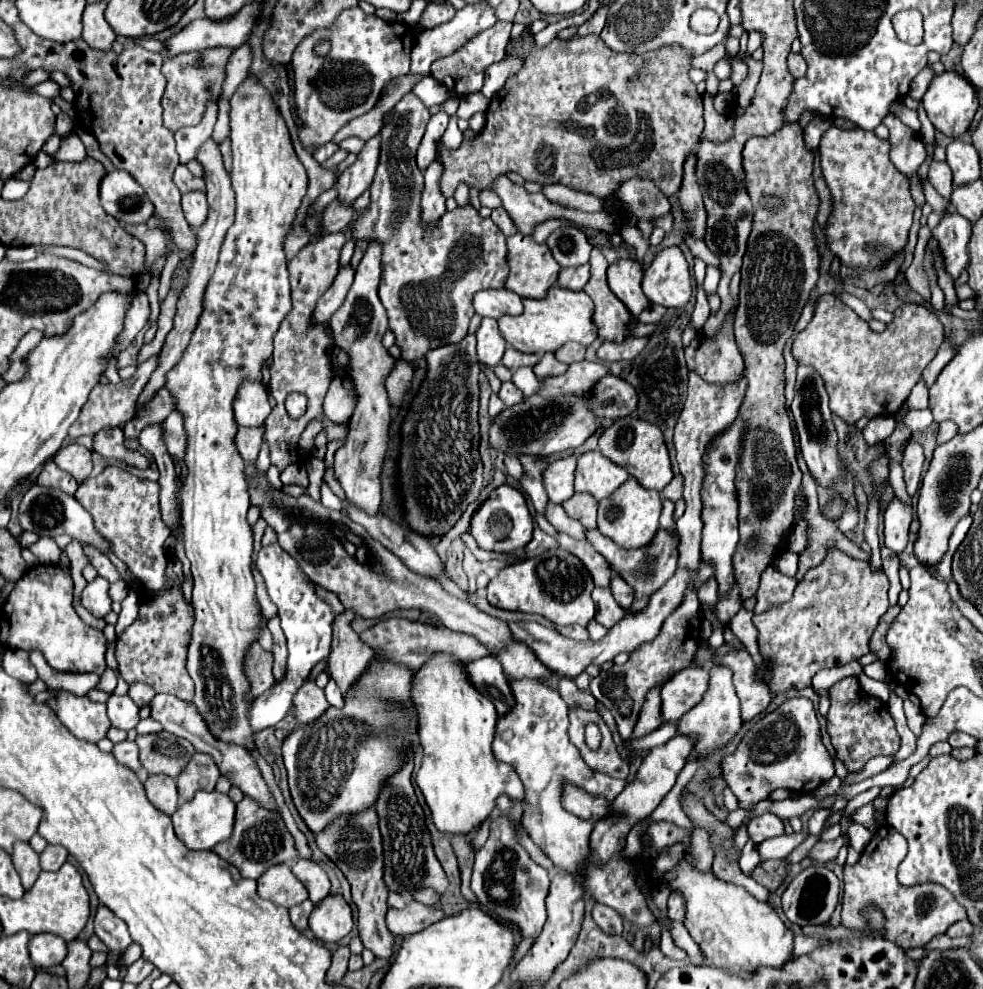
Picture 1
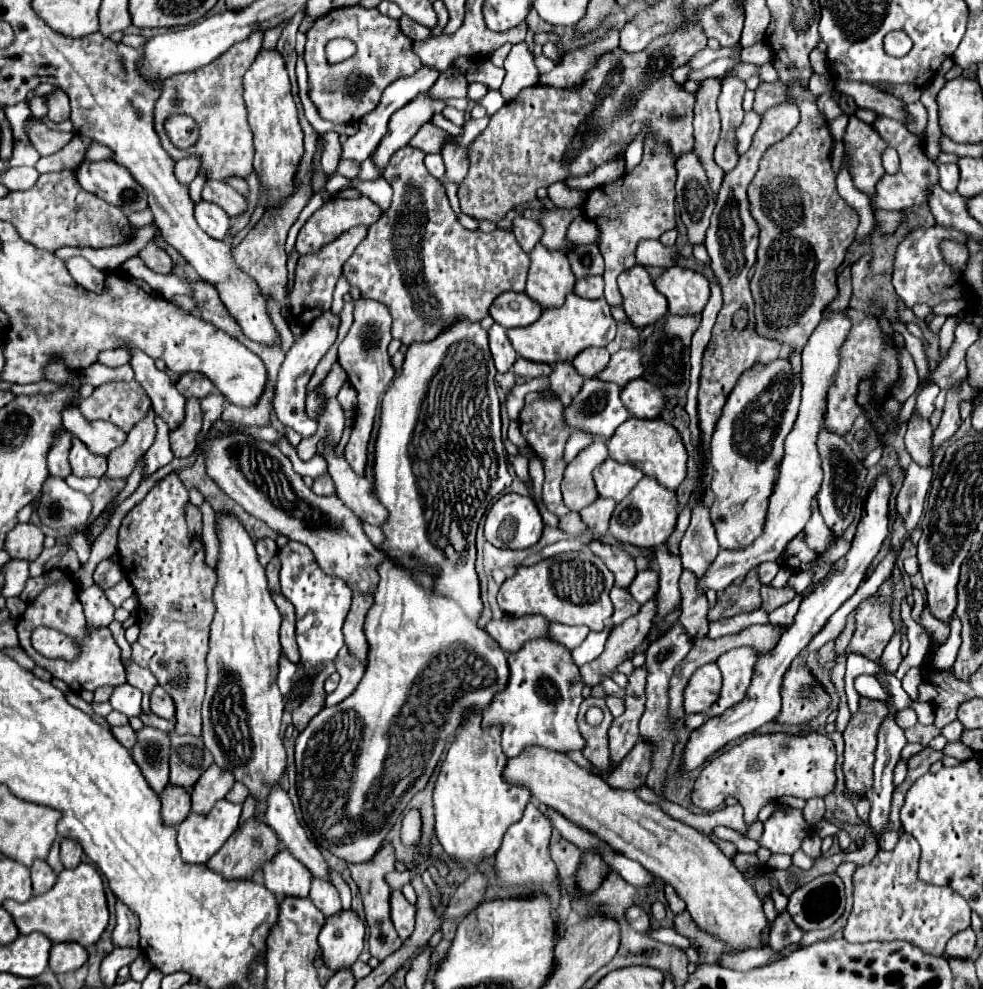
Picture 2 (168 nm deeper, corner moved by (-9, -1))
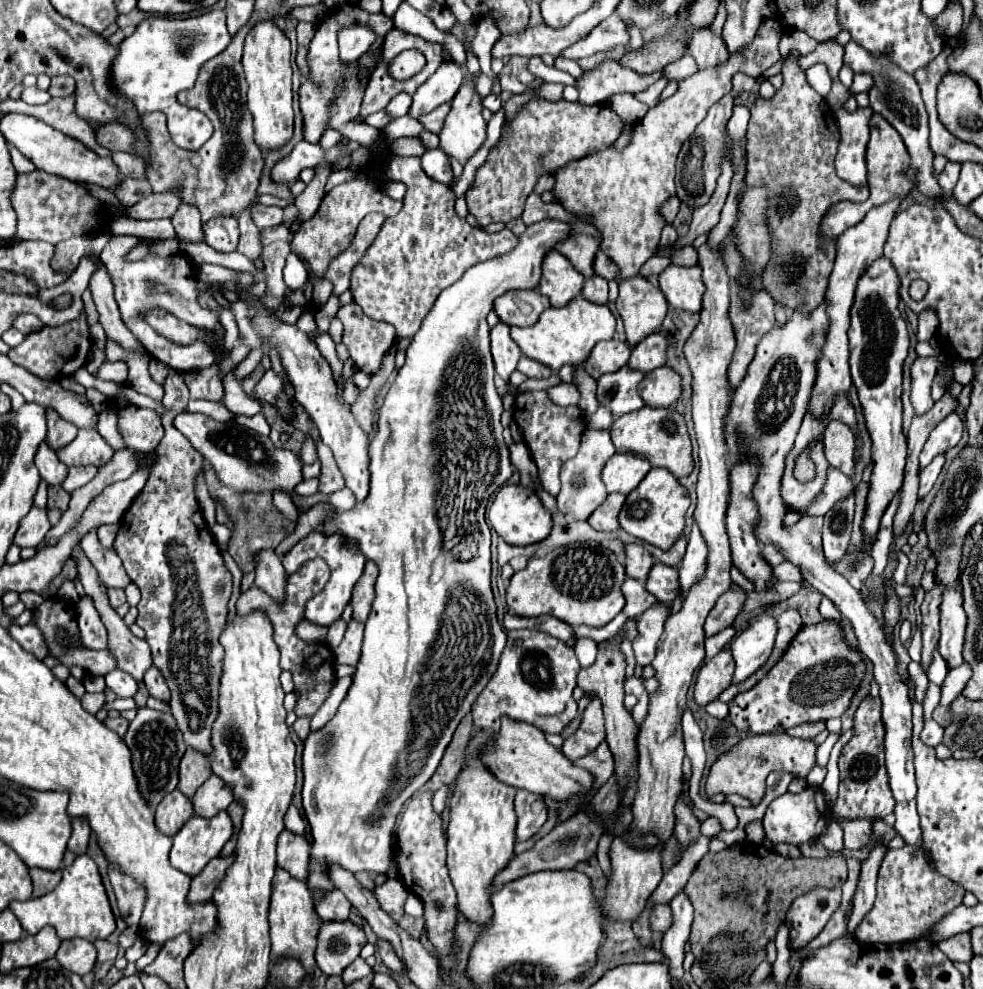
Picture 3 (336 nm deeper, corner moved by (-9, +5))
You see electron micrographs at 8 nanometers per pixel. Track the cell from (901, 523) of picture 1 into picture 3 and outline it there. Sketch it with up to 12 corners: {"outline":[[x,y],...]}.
{"outline":[[944,454],[920,472],[920,498],[932,490],[942,466]]}

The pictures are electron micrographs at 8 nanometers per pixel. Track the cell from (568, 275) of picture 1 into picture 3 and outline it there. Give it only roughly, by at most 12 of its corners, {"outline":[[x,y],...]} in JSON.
{"outline":[[588,278],[582,296],[594,304],[608,302],[608,282]]}

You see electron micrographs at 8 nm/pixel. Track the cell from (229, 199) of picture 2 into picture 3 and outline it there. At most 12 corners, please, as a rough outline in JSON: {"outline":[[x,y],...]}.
{"outline":[[258,204],[252,218],[260,230],[284,224],[280,206]]}

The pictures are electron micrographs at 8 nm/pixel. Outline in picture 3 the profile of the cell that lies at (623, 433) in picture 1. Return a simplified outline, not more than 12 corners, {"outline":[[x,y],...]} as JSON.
{"outline":[[676,408],[616,418],[618,452],[676,478],[690,476],[692,442]]}

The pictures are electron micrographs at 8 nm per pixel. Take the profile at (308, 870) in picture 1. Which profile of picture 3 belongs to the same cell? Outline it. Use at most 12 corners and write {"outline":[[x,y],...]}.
{"outline":[[334,890],[316,900],[322,922],[346,920],[350,902]]}

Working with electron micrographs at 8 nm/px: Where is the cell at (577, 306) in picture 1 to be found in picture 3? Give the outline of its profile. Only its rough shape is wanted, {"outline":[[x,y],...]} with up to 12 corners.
{"outline":[[578,296],[512,328],[524,356],[558,372],[614,336],[608,306]]}

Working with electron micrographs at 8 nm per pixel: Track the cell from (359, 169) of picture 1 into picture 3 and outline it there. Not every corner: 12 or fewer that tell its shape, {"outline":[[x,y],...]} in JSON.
{"outline":[[456,60],[440,68],[416,90],[412,118],[446,104],[464,82]]}

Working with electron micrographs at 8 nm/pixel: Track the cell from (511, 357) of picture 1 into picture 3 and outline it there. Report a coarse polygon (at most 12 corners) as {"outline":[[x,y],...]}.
{"outline":[[520,358],[518,370],[528,378],[548,378],[548,366]]}

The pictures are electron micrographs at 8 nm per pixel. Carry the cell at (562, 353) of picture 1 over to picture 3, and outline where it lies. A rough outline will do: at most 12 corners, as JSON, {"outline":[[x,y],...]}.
{"outline":[[598,342],[584,368],[594,380],[626,366],[630,346]]}

